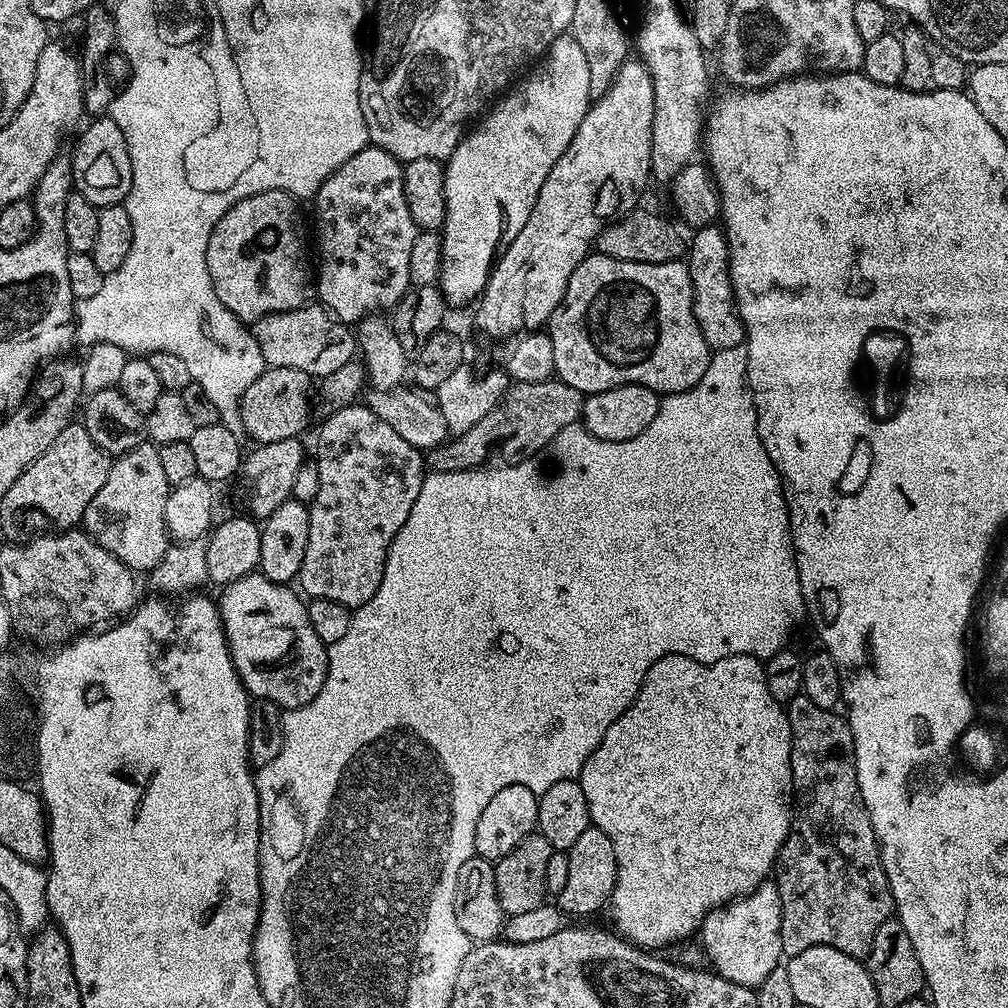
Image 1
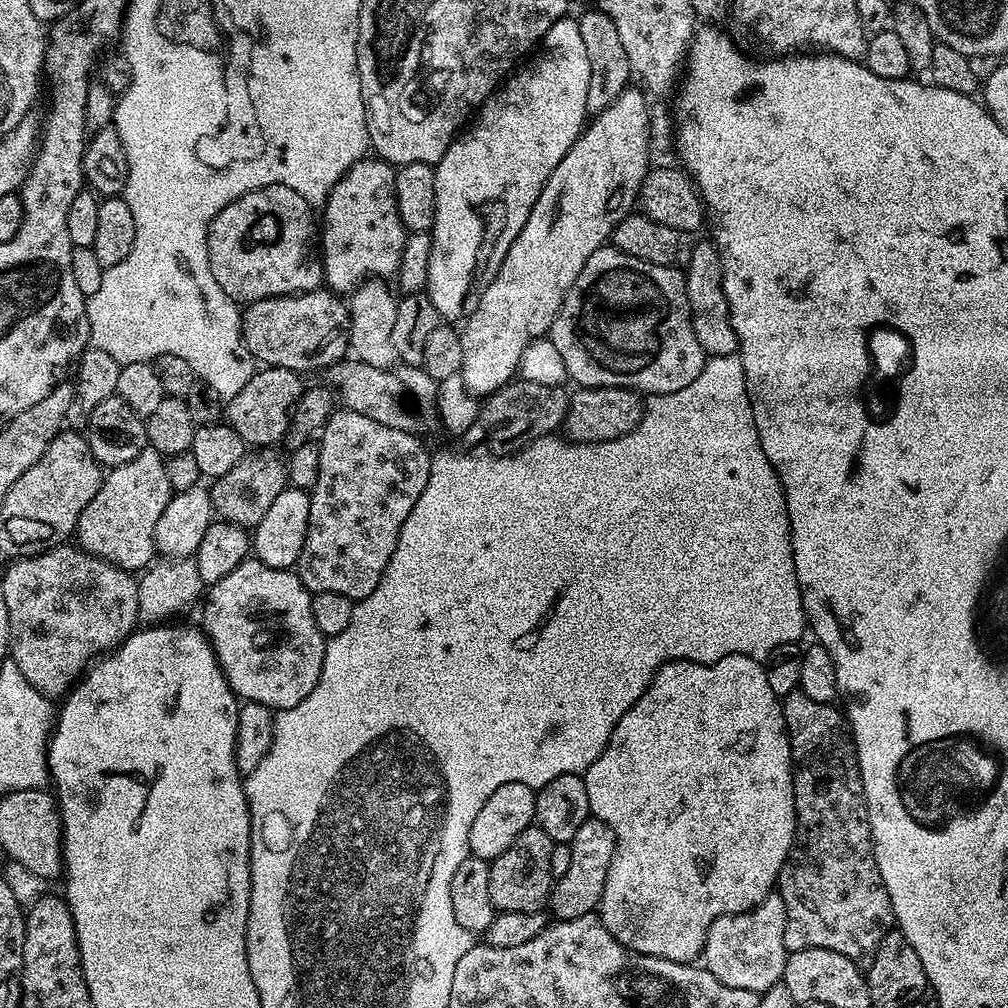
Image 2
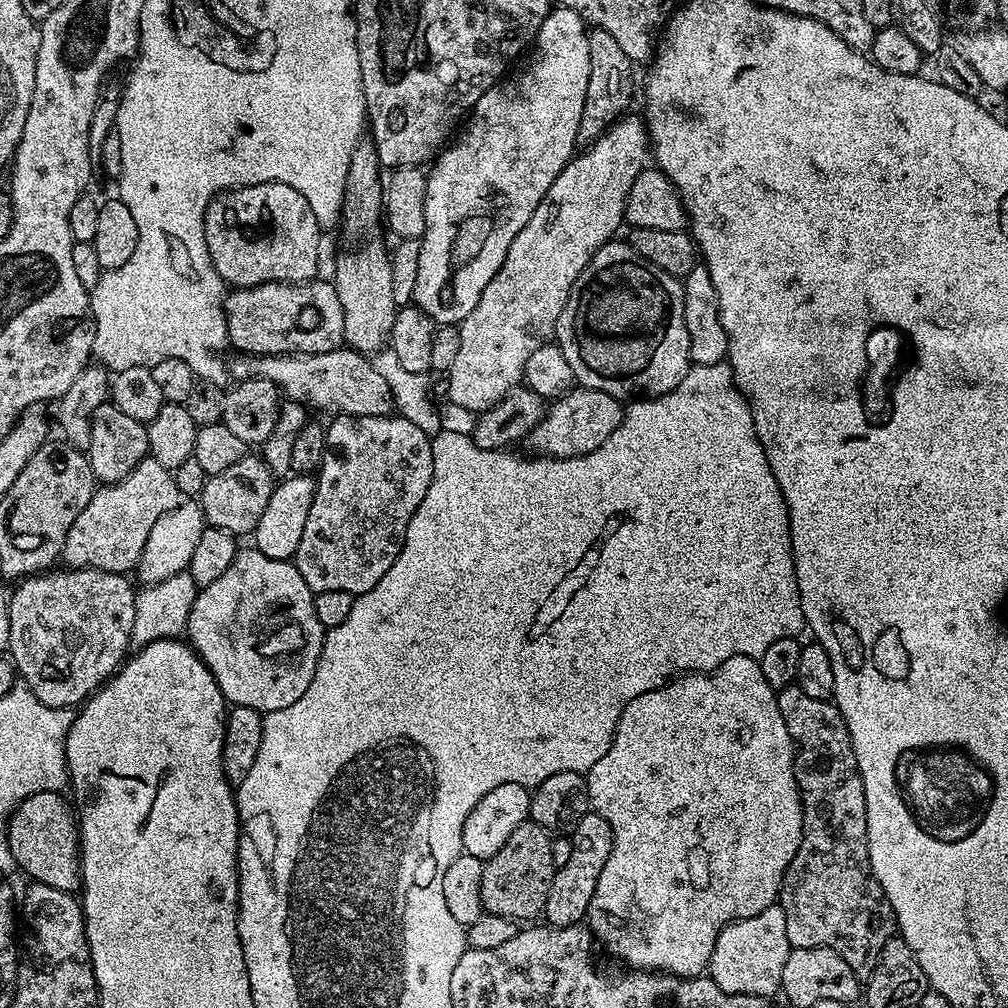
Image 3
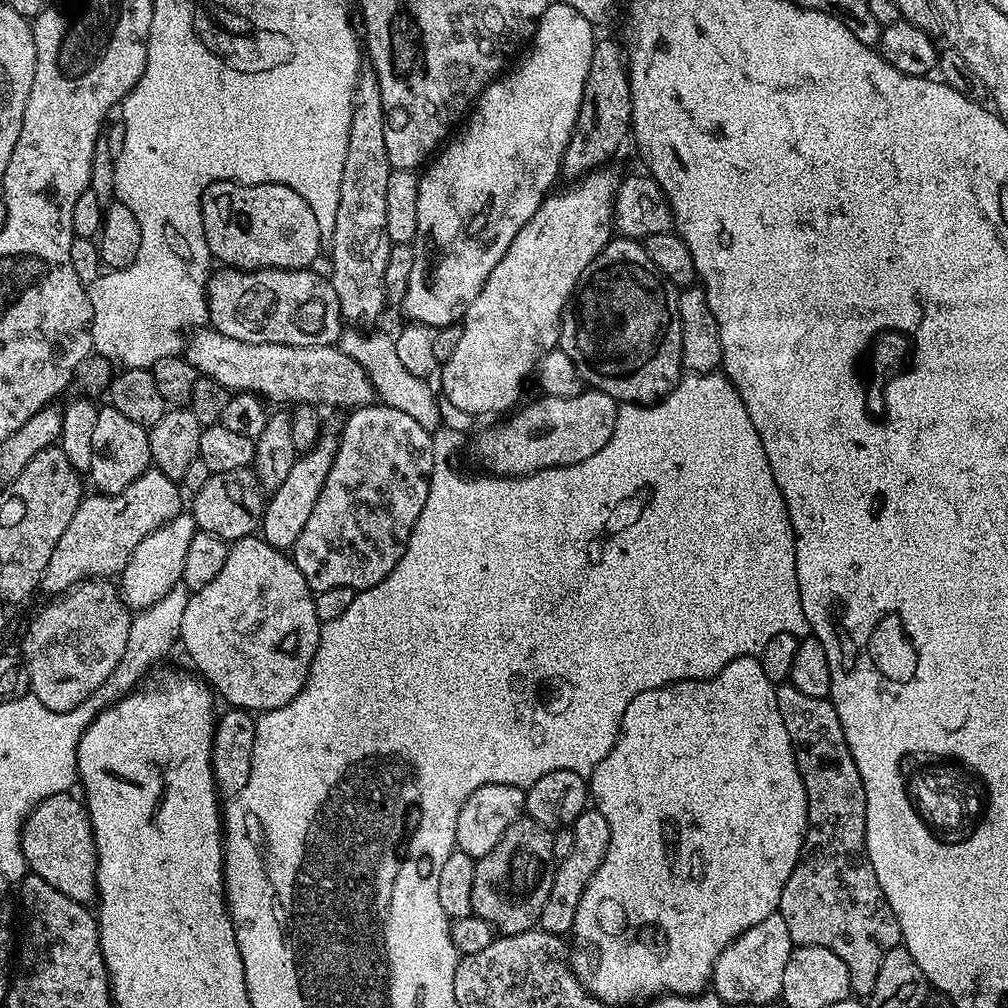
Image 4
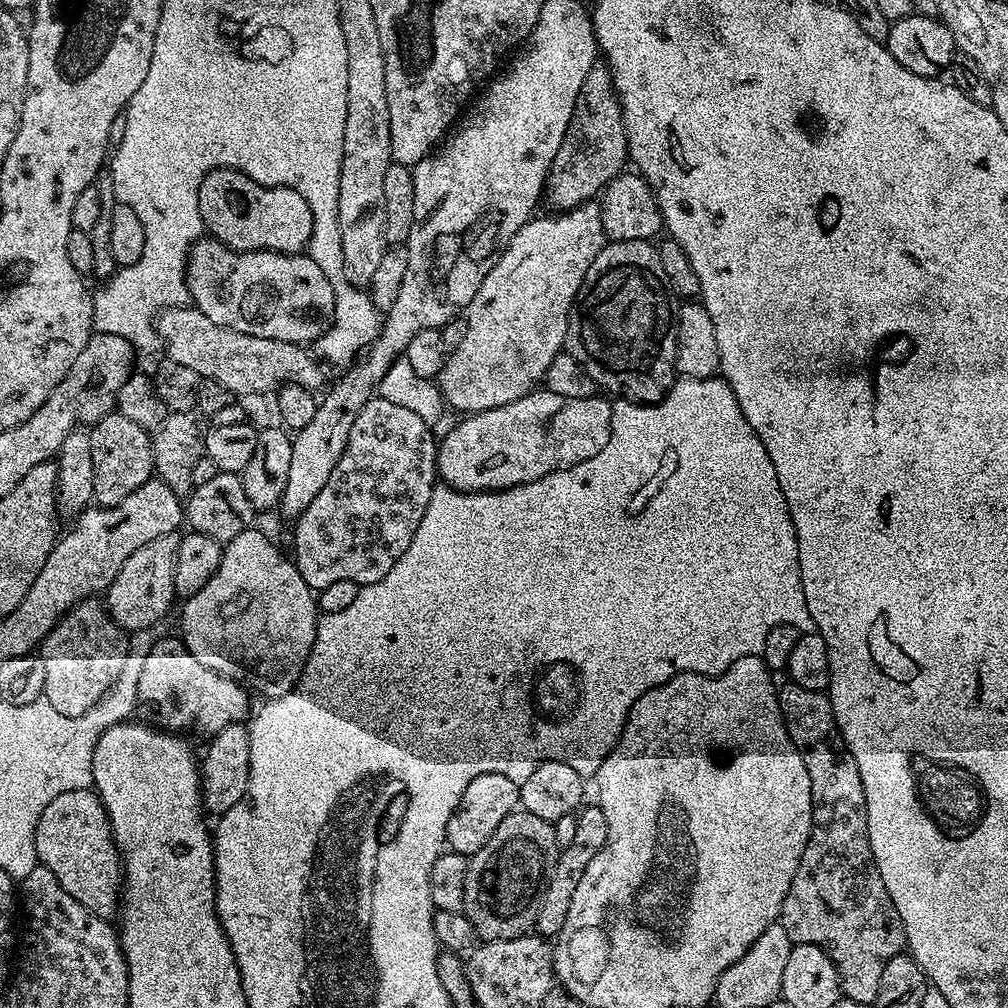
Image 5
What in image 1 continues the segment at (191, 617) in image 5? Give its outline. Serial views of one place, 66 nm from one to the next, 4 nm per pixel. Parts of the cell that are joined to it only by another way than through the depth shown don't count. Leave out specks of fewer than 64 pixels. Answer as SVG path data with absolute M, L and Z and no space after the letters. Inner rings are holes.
M259 571L251 572L246 578L238 578L238 582L227 585L221 592L224 593L218 596L218 607L220 621L224 623L224 637L234 670L249 697L274 702L281 710L309 704L318 690L322 690L322 682L326 682L329 645L324 644L318 634L314 634L308 605L301 593L295 587L266 578Z

